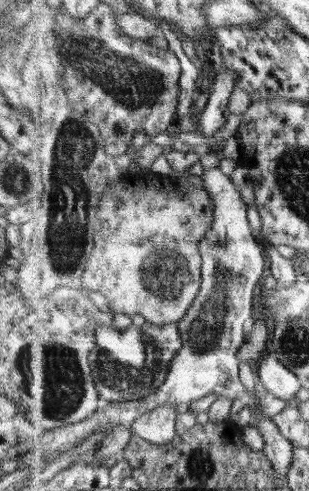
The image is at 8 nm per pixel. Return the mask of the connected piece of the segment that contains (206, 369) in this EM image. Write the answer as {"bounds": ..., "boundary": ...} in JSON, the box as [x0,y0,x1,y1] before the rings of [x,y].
{"bounds":[28,167,267,469],"boundary":[[[215,167],[205,169],[202,179],[214,201],[214,223],[200,241],[200,254],[204,258],[202,289],[187,315],[176,322],[183,346],[170,363],[166,381],[144,401],[103,404],[86,421],[48,430],[44,449],[37,441],[28,459],[36,468],[47,469],[48,462],[63,451],[71,451],[77,443],[95,434],[102,426],[131,426],[138,417],[162,404],[189,404],[212,394],[233,401],[239,399],[245,402],[248,399],[248,388],[240,373],[239,352],[247,337],[246,330],[252,322],[256,287],[267,273],[264,251],[259,245],[262,239],[256,237],[250,229],[248,204],[242,201],[241,190],[232,183],[230,176]]]}

